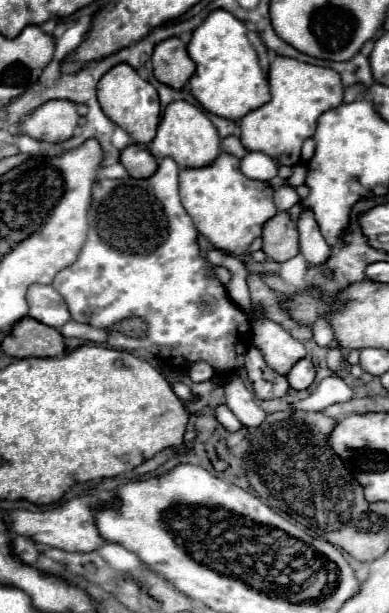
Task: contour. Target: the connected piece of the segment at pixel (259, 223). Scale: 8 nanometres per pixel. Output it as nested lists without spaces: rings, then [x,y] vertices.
[[[220,154],[214,164],[198,170],[180,172],[180,200],[196,230],[216,248],[226,254],[244,254],[246,248],[262,234],[262,226],[276,216],[272,204],[272,186],[268,182],[250,180],[240,172],[240,160],[230,154]]]

